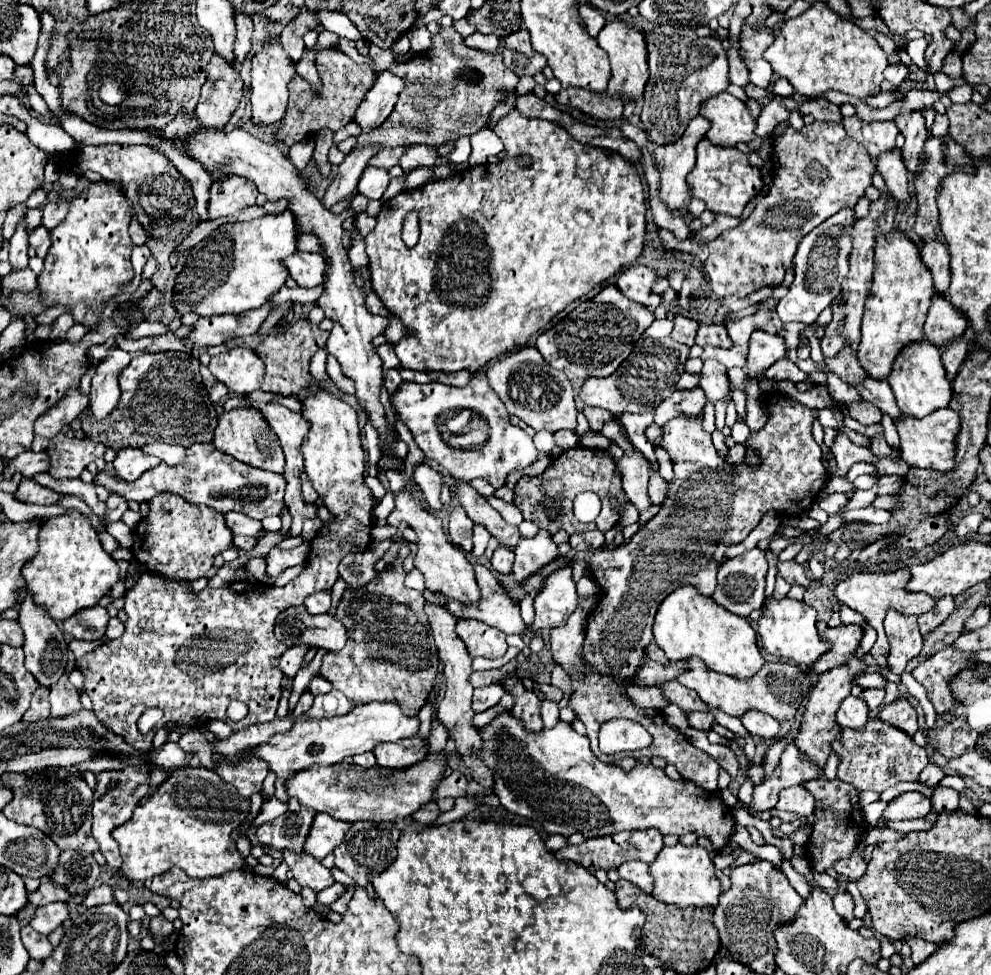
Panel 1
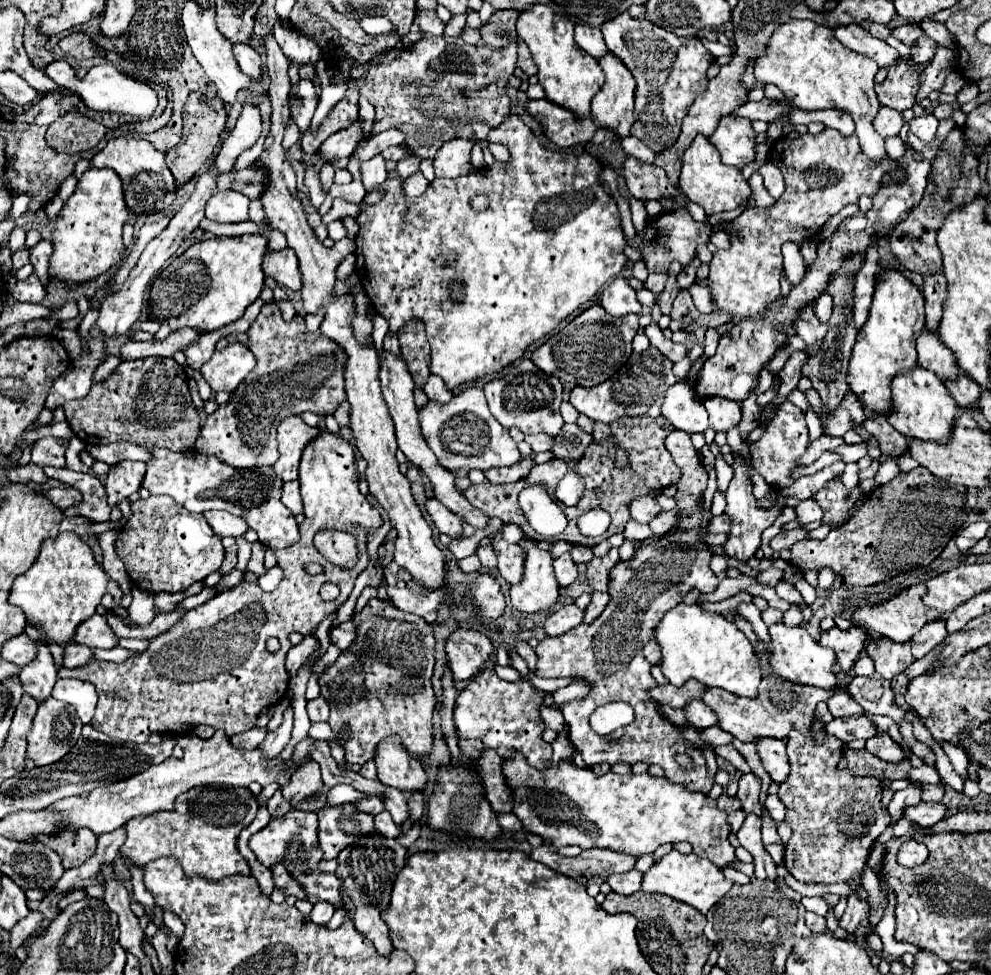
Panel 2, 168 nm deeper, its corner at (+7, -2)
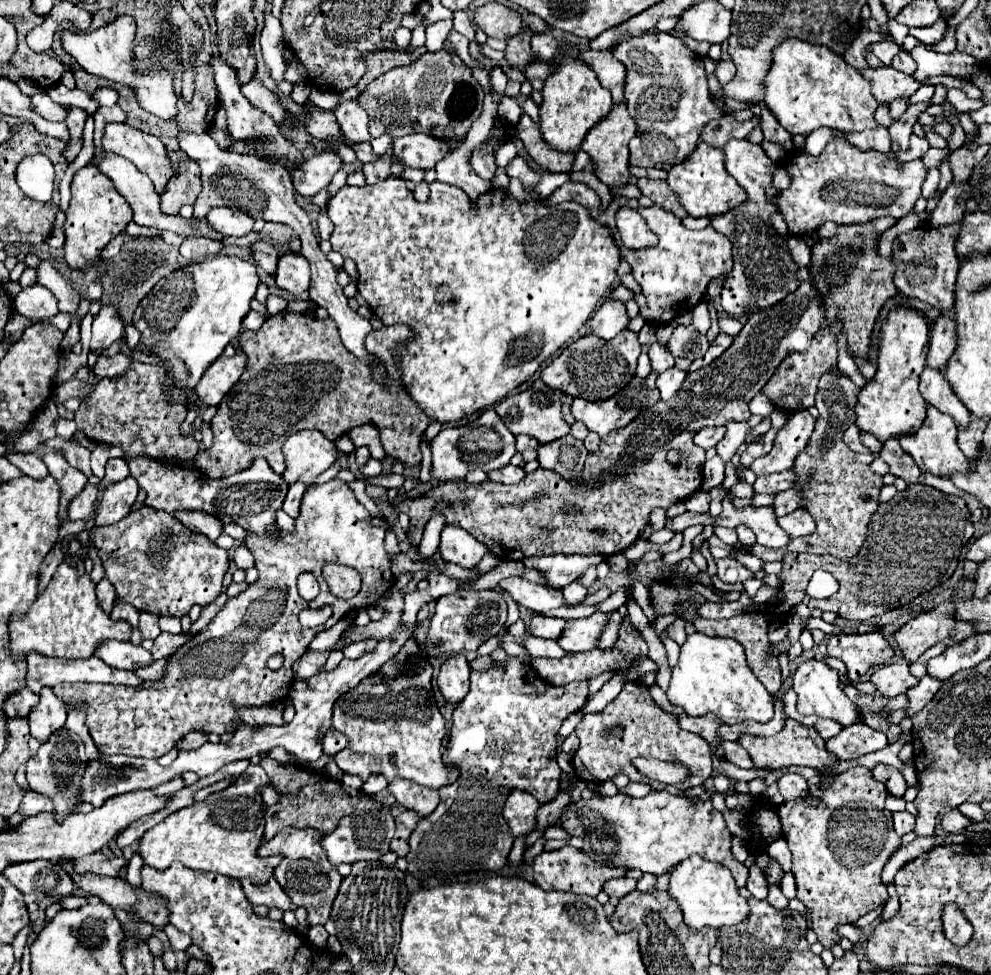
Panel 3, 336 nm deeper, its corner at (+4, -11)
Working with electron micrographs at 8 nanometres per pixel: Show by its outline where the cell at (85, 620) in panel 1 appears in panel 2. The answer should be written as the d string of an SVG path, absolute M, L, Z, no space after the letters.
M93 615L93 619L87 619L77 629L75 643L83 643L91 649L113 649L119 647L119 637L101 615Z

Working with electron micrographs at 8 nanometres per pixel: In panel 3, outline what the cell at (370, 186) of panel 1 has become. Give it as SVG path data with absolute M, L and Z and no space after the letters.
M392 150L386 152L378 162L364 164L362 174L366 178L366 184L378 184L390 176L390 164L392 164Z

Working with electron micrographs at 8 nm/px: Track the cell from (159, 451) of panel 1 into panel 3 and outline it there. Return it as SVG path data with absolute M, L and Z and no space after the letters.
M110 458L106 464L106 476L104 482L120 482L130 476L130 468L124 458Z

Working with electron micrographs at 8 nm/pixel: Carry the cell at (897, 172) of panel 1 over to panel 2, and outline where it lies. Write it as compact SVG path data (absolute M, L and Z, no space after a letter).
M791 19L789 23L777 27L769 41L767 53L755 63L755 79L761 85L777 85L791 109L803 111L821 111L821 109L839 109L853 117L861 149L871 159L879 161L887 157L883 137L873 129L873 117L879 111L879 101L875 95L875 73L879 71L877 63L861 53L849 51L841 45L829 27L817 25L809 19Z

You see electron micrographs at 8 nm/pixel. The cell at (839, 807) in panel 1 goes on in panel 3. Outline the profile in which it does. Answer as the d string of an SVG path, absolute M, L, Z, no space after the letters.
M860 766L860 770L840 772L828 786L818 782L818 788L822 794L820 798L808 792L806 796L800 796L792 802L784 802L778 806L778 816L784 838L792 852L792 874L798 886L798 900L812 910L812 930L816 932L818 940L824 944L824 948L832 948L830 944L840 942L840 936L834 932L838 924L854 924L860 916L888 902L888 892L880 882L880 872L888 856L900 848L900 836L896 836L892 828L892 812L884 808L888 794L886 786L874 780L868 768Z

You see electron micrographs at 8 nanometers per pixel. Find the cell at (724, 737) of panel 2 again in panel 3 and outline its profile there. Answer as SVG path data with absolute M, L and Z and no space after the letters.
M738 746L738 752L736 752L736 754L726 754L726 758L728 758L730 762L738 764L740 768L754 768L748 752L744 752L744 748L740 748L740 746Z

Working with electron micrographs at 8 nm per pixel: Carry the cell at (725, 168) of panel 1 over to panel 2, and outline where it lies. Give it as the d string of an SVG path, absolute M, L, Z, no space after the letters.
M697 135L693 139L691 147L683 153L681 161L683 161L683 167L681 167L677 187L687 195L689 201L701 205L707 215L737 209L741 203L745 203L749 199L751 189L749 189L749 183L743 179L741 171L737 171L735 167L723 165L719 161L715 147L709 143L709 139L705 135Z

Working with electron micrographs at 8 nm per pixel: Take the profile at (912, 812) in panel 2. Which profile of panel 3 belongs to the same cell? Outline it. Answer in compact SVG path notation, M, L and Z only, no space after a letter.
M952 810L952 812L944 814L942 820L940 820L940 826L942 826L942 830L944 830L946 834L958 834L958 832L962 832L964 828L968 828L970 824L972 824L972 820L966 818L964 814L960 814L958 810Z

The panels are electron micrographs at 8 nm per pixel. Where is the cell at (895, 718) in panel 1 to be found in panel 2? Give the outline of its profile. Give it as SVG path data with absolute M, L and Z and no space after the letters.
M881 731L873 739L865 741L865 749L887 763L901 763L901 759L905 759L903 749L887 733Z

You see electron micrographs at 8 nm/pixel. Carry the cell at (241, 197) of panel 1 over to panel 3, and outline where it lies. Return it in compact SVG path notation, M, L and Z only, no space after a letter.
M212 208L206 220L216 232L224 236L246 236L248 232L252 232L252 224L254 224L250 216L232 208Z

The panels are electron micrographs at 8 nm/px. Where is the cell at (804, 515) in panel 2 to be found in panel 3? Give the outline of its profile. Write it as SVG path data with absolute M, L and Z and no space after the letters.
M798 508L782 518L778 518L778 524L788 532L790 538L798 538L798 536L808 536L812 532L816 532L816 520L810 516L808 510Z

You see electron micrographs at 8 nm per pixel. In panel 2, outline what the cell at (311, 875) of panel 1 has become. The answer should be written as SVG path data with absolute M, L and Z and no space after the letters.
M277 863L273 867L274 885L277 889L281 889L285 895L293 895L297 899L305 899L305 891L301 889L301 885L285 871L285 867L281 863Z

